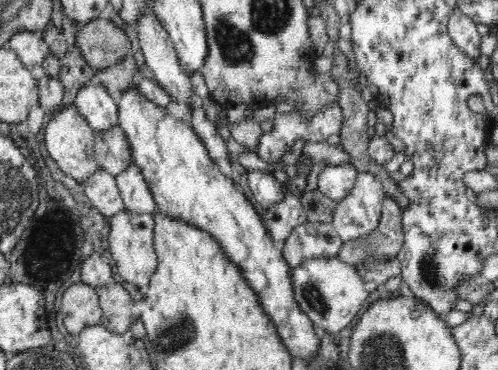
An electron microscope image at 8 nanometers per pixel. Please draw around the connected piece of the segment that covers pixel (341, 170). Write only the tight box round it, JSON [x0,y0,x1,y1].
[317,164,359,202]

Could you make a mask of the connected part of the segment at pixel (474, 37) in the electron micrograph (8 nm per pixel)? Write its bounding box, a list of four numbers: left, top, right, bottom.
[448,7,481,60]

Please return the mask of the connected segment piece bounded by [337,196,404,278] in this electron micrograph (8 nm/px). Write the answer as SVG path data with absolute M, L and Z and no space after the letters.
M390 196L384 198L378 226L357 239L341 244L337 257L352 265L364 277L365 262L397 258L404 242L403 208Z

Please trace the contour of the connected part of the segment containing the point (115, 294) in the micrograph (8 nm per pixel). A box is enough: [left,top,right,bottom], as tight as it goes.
[96,282,134,337]

